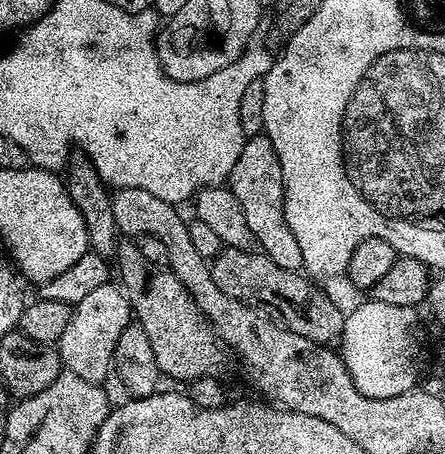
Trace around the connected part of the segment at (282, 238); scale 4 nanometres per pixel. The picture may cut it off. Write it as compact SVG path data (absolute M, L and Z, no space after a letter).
M265 133L252 135L244 142L241 157L237 157L237 165L233 165L229 186L233 197L237 197L245 213L245 221L249 221L249 229L255 237L258 250L277 261L281 269L299 271L303 266L301 245L297 243L293 229L289 229L285 221L285 189L281 161L277 161L277 149L273 149Z

